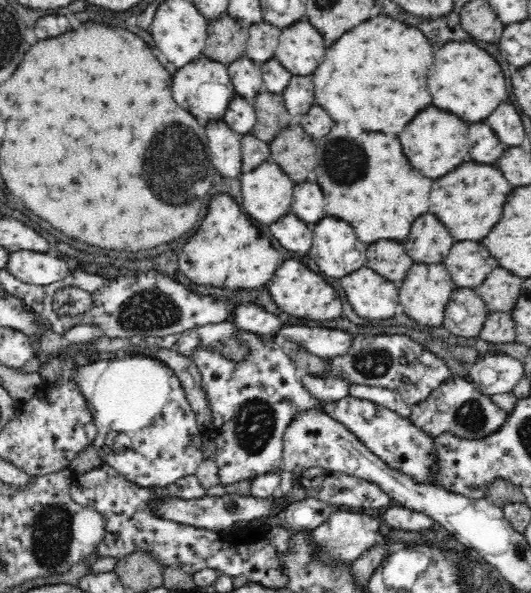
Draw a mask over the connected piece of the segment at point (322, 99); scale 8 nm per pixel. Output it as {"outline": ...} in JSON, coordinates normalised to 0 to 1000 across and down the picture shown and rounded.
{"outline":[[[708,27],[670,51],[644,57],[588,125],[593,177],[621,189],[631,209],[652,209],[663,233],[674,226],[753,226],[757,216],[814,175],[802,125],[814,108],[814,78],[780,44],[731,27]]]}

